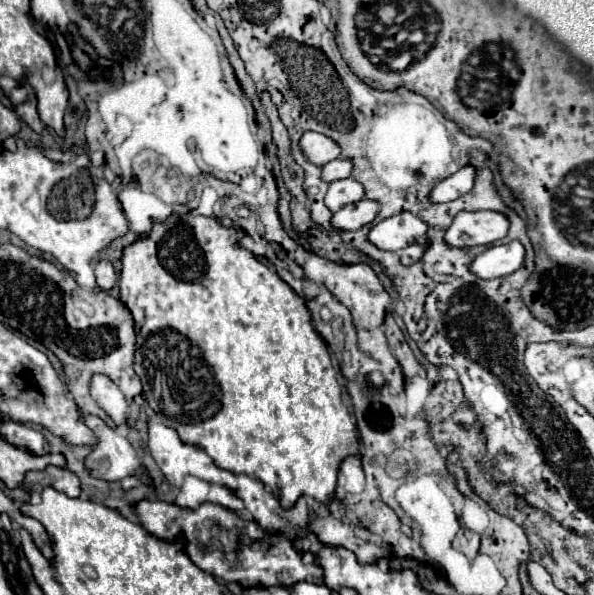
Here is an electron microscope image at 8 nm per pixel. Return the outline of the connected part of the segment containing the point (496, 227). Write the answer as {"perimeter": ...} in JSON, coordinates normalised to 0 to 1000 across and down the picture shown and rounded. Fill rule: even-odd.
{"perimeter":[[[779,355],[749,388],[753,415],[827,412],[854,395],[857,371],[833,355]]]}

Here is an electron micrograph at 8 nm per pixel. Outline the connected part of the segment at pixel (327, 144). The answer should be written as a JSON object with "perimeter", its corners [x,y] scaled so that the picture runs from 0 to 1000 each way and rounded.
{"perimeter":[[[513,220],[513,227],[503,237],[507,254],[513,261],[513,267],[534,281],[544,281],[547,274],[561,271],[571,264],[574,250],[567,247],[567,240],[561,240],[554,230],[530,224],[530,220]]]}

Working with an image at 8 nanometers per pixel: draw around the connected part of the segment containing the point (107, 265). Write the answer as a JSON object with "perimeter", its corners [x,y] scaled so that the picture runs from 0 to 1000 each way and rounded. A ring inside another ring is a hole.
{"perimeter":[[[180,435],[167,439],[163,449],[160,449],[160,466],[163,466],[163,479],[173,489],[184,489],[197,472],[197,462],[194,462],[194,452],[190,452],[187,439],[180,439]]]}

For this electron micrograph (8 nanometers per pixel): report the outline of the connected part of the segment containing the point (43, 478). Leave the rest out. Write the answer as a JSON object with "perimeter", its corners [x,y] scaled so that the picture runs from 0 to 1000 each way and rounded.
{"perimeter":[[[79,782],[72,792],[49,795],[42,802],[42,822],[52,825],[52,815],[62,808],[69,818],[89,818],[89,822],[109,829],[113,835],[133,835],[133,829],[136,829],[133,802],[126,795],[120,795],[116,788]]]}

